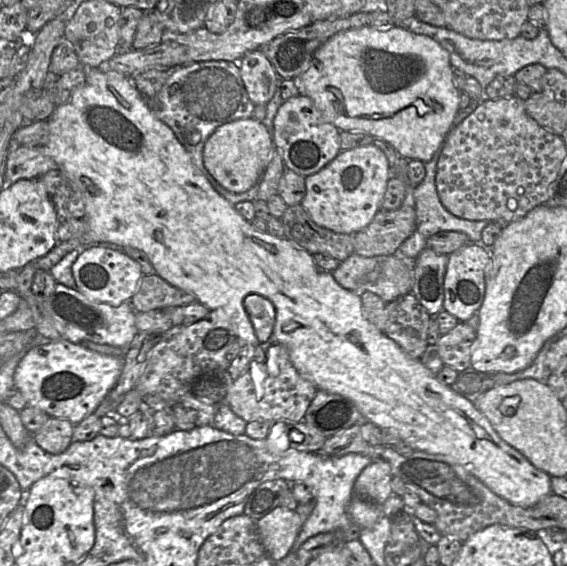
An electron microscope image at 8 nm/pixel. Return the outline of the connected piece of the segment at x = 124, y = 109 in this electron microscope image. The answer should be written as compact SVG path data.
M98 67L85 68L85 73L85 82L73 92L67 102L56 107L49 117L49 137L46 144L48 154L55 161L57 168L63 170L77 184L82 194L87 218L87 231L82 236L83 246L89 247L94 244L108 242L139 249L148 257L155 269L155 274L176 288L192 294L196 302L203 304L209 311L216 313L220 319L224 320L236 337L252 346L256 346L260 342L255 336L255 329L244 308L244 298L249 294L258 294L268 299L275 308L275 321L272 335L267 344L279 343L284 345L288 350L290 361L301 376L311 381L317 389L339 394L351 400L362 415L362 421L369 421L380 428L395 428L404 442L413 450L444 456L449 461L462 466L492 492L513 505L533 506L541 498L551 494L550 475L537 469L524 455L507 444L471 401L453 391L450 386L442 384L419 359L408 356L392 339L369 322L363 315L359 294L340 286L331 272L321 270L314 262L312 255L306 250L294 245L286 238L276 238L269 235L267 231L262 233L252 228L250 222L245 221L234 209L234 205L217 193L207 179L195 168L173 131L151 112L147 100L138 91L130 77Z

